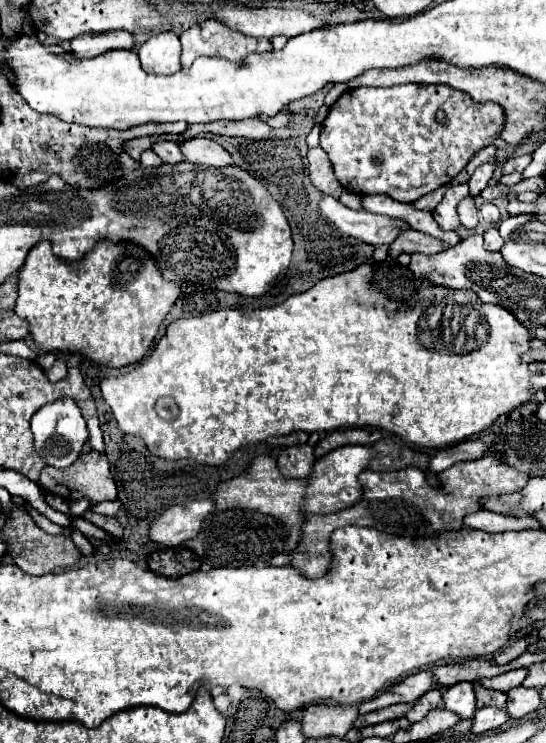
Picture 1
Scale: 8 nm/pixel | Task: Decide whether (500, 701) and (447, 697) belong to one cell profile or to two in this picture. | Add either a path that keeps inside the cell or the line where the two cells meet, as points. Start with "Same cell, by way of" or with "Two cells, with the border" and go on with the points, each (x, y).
Two cells, with the border (473, 683), (477, 709)

